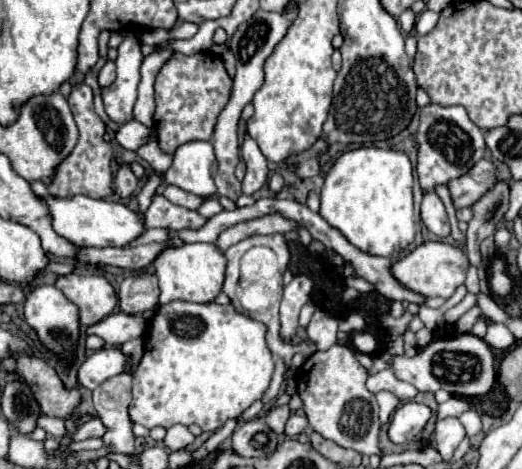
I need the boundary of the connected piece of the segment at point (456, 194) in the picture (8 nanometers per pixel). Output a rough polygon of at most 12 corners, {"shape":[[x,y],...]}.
{"shape":[[481,159],[449,183],[455,207],[475,205],[497,181],[495,165]]}

